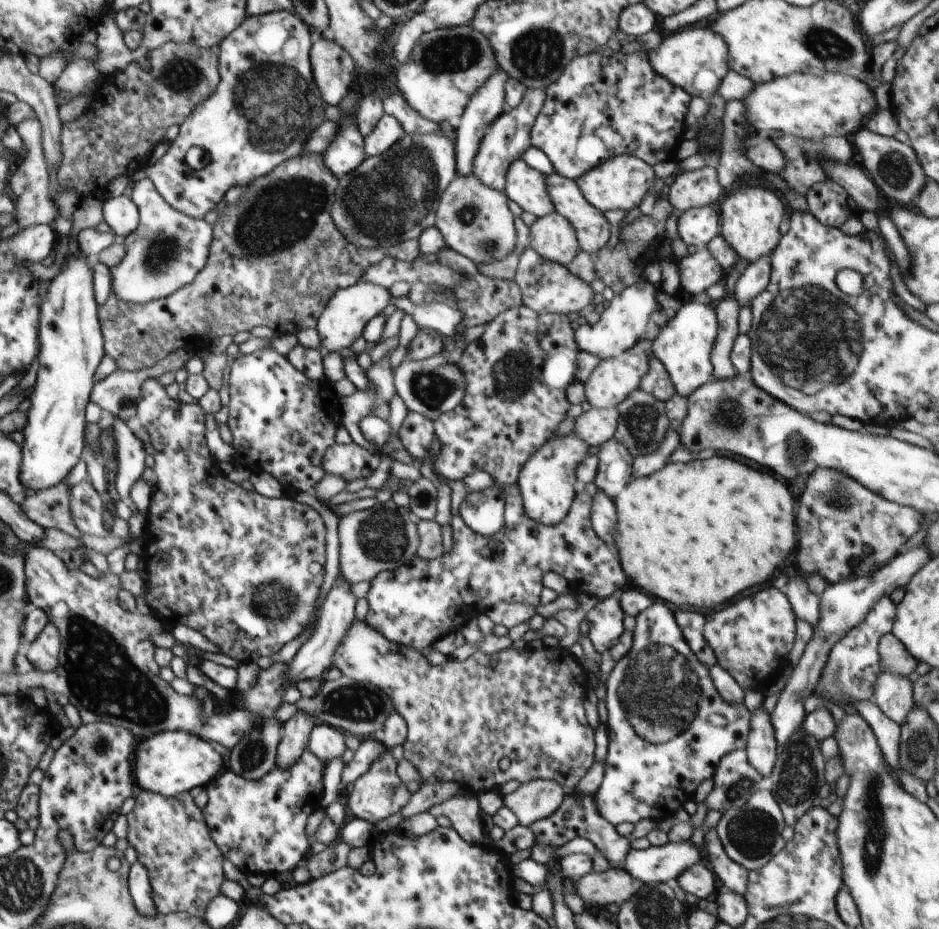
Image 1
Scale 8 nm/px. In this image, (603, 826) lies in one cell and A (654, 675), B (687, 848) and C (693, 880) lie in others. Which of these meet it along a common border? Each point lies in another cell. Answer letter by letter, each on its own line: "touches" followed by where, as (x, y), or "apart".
A: touches (600, 813)
B: touches (625, 856)
C: apart

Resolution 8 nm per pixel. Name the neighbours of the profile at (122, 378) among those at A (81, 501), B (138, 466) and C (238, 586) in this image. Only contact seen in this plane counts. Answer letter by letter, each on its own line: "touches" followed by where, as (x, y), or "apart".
A: apart
B: touches (123, 420)
C: touches (140, 395)

